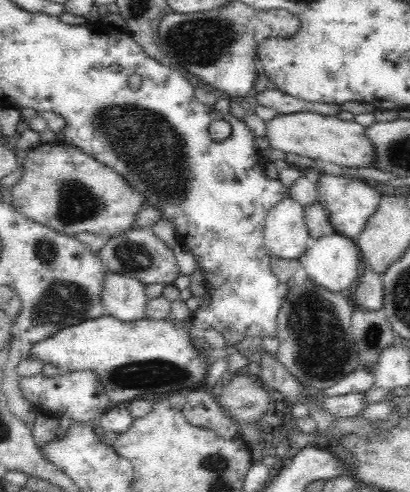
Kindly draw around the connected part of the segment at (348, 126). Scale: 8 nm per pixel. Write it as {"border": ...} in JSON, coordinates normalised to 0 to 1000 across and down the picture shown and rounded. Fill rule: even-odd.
{"border":[[[756,226],[712,232],[676,232],[649,246],[649,283],[656,303],[673,303],[693,313],[722,315],[780,327],[805,327],[829,339],[907,337],[910,301],[885,274],[888,258],[876,250],[837,246],[815,234],[788,234]]]}

